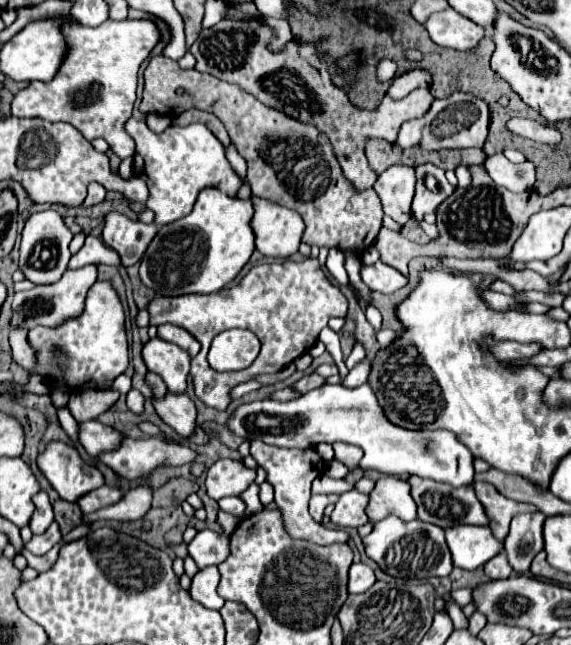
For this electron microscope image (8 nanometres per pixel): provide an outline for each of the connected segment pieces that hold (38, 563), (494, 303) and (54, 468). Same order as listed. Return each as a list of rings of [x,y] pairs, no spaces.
[[[59,543],[49,551],[49,553],[45,553],[43,557],[37,557],[37,555],[33,555],[33,553],[29,553],[27,549],[23,551],[23,555],[25,555],[25,559],[27,559],[27,563],[29,563],[29,567],[33,567],[33,569],[37,569],[39,573],[41,571],[49,571],[53,565],[55,565],[55,561],[57,561],[57,557],[59,557]]]
[[[481,291],[481,299],[485,299],[485,303],[495,309],[495,311],[503,311],[503,309],[513,309],[517,305],[517,301],[509,295],[497,293],[497,291]]]
[[[49,441],[37,457],[37,465],[53,489],[67,501],[77,501],[81,495],[105,485],[103,473],[95,465],[87,465],[73,445]]]

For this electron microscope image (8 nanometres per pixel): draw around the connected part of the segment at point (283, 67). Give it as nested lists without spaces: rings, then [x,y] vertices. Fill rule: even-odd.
[[[223,19],[215,27],[203,29],[189,51],[197,59],[197,71],[235,83],[257,97],[263,105],[269,105],[297,121],[301,119],[301,123],[313,125],[325,133],[333,145],[333,153],[339,159],[343,175],[357,191],[369,189],[377,175],[367,165],[367,139],[384,134],[385,140],[394,143],[401,123],[425,115],[435,97],[429,89],[415,89],[405,99],[393,101],[385,97],[376,110],[361,111],[351,105],[345,87],[337,87],[333,83],[329,71],[333,61],[329,61],[329,57],[323,59],[317,53],[317,45],[297,45],[297,41],[291,39],[291,45],[281,49],[281,53],[273,53],[269,49],[269,37],[273,37],[273,33],[269,33],[269,29],[261,29],[257,21]]]

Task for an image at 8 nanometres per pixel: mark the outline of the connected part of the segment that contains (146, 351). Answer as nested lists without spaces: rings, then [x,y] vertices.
[[[159,337],[149,339],[143,345],[143,361],[151,373],[163,377],[165,385],[173,393],[185,393],[187,375],[189,375],[189,353],[179,349],[173,343],[167,343]]]

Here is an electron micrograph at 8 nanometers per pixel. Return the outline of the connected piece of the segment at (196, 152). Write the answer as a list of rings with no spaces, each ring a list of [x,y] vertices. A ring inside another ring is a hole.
[[[129,119],[125,123],[125,131],[135,141],[133,155],[133,175],[141,177],[149,187],[147,207],[155,213],[155,221],[159,225],[167,225],[191,213],[193,203],[205,185],[215,185],[227,195],[237,195],[243,179],[235,173],[225,157],[223,143],[203,125],[191,123],[187,127],[169,125],[163,133],[151,133],[145,121]]]

